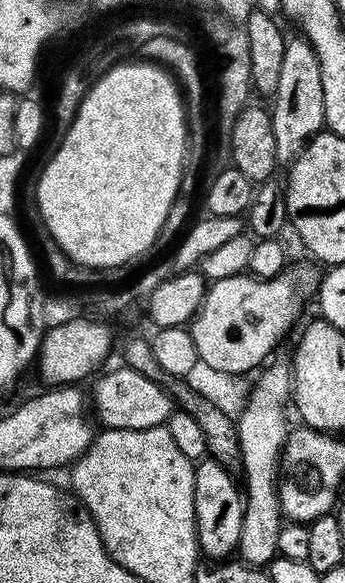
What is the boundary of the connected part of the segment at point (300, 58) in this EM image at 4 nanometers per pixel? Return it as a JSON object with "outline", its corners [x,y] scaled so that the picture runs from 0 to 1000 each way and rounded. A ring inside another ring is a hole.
{"outline":[[[858,58],[829,69],[829,91],[817,99],[806,151],[788,163],[786,211],[797,233],[797,264],[809,283],[843,283],[881,257],[887,244],[930,228],[939,216],[942,173],[933,172],[930,113],[907,79],[878,60]]]}

